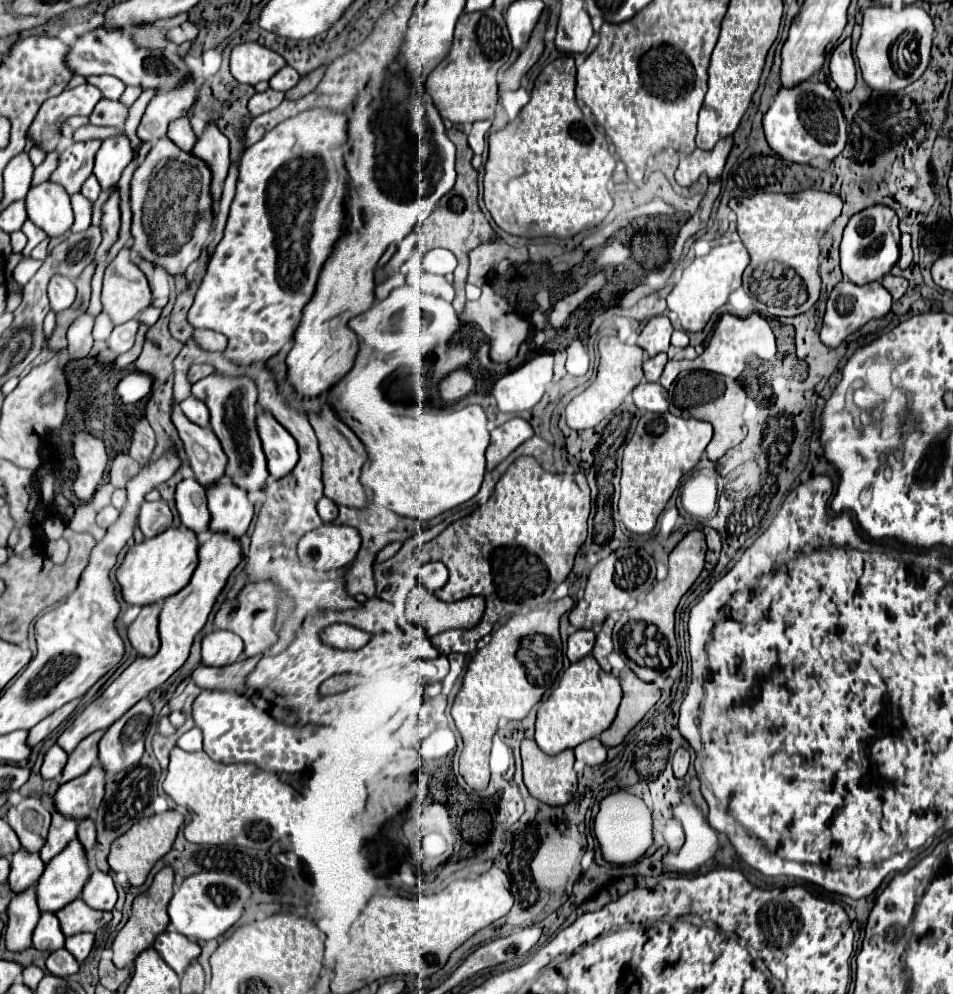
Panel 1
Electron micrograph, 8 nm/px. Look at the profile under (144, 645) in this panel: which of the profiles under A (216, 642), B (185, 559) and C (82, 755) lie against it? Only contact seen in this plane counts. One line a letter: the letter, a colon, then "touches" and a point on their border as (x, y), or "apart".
A: apart
B: touches (151, 603)
C: apart

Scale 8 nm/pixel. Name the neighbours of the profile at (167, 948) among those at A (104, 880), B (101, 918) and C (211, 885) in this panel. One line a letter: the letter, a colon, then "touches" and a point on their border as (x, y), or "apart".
A: apart
B: apart
C: touches (186, 937)

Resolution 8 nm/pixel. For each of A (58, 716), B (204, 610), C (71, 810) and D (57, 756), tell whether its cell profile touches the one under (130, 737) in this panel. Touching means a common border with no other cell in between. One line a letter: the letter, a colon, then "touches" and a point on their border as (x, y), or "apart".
A: apart
B: touches (125, 713)
C: touches (102, 769)
D: apart

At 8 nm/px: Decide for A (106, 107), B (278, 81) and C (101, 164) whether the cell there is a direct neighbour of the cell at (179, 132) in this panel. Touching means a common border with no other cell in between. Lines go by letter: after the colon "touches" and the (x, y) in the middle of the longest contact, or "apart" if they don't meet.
A: apart
B: apart
C: apart

